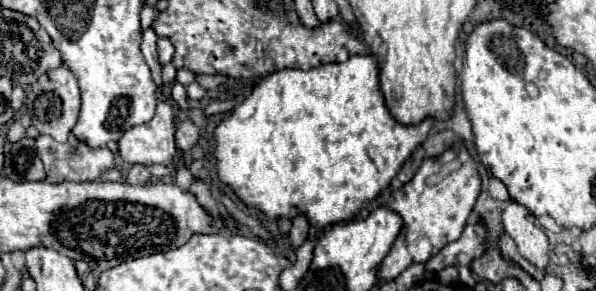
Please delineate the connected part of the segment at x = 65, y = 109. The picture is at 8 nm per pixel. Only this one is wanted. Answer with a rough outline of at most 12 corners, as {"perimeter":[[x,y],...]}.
{"perimeter":[[65,64],[41,74],[25,112],[41,134],[67,140],[79,84]]}

